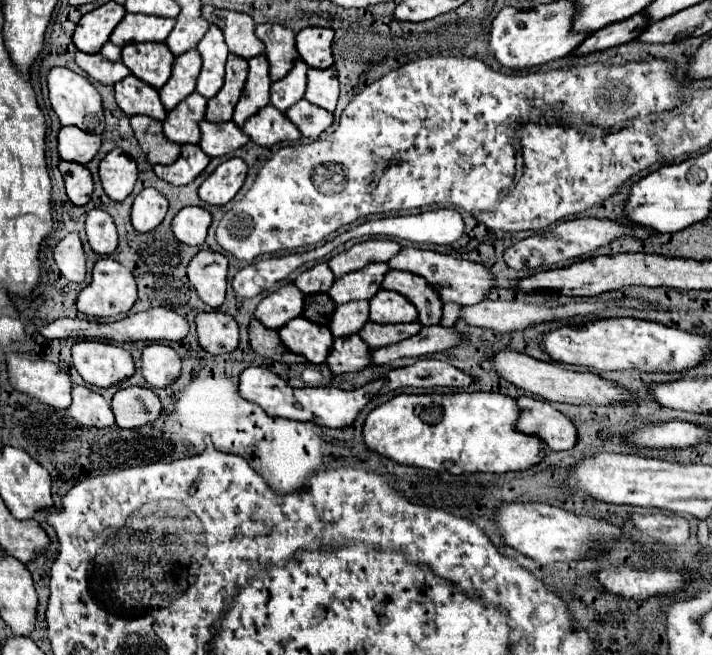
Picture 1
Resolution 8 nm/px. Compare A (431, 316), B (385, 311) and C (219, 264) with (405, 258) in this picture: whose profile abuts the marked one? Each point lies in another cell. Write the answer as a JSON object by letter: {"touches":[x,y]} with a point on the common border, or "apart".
{"A":{"touches":[423,278]},"B":"apart","C":"apart"}

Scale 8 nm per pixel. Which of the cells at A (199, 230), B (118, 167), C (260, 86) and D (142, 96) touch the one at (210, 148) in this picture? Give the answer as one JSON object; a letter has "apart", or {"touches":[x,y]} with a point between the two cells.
{"A":"apart","B":"apart","C":{"touches":[236,124]},"D":"apart"}

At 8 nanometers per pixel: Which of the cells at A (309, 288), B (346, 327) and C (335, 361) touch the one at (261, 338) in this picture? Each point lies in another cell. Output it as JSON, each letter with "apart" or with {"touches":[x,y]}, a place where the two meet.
{"A":"apart","B":"apart","C":"apart"}

